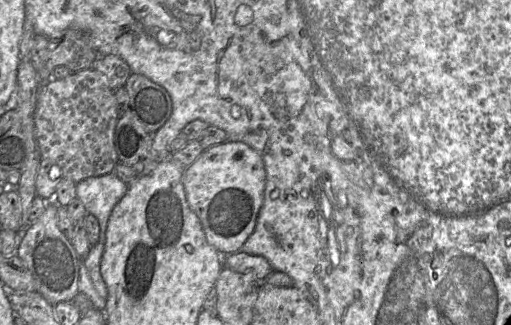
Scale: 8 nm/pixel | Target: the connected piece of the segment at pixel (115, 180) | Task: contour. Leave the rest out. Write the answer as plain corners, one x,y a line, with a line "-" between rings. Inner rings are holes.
115,173
92,176
76,183
76,198
84,205
87,213
94,215
100,225
101,239
106,240
106,228
115,205
125,195
128,184

